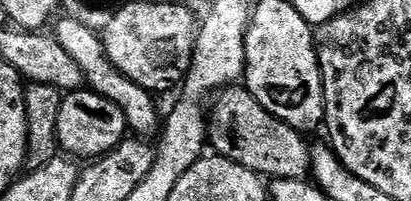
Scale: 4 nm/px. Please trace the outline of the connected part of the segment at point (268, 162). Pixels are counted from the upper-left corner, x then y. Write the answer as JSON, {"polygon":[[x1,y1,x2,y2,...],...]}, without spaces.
{"polygon":[[229,87,219,90,218,96,211,102,208,118,211,148,216,148,213,150,219,156,259,173,265,179,298,179,309,176,312,150,309,142,304,142,304,137,301,130,270,115,270,111,266,111,266,107,262,107,262,103,258,103,258,99,254,99,254,95,250,95,247,88]]}

